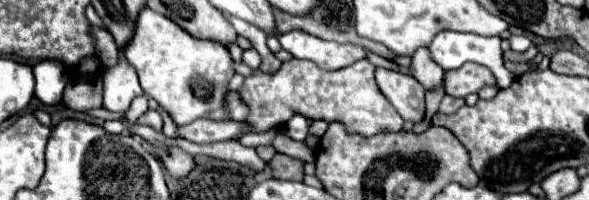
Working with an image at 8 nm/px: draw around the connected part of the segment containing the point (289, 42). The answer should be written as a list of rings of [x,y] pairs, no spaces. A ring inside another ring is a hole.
[[[291,30],[279,36],[283,50],[299,60],[311,60],[323,70],[339,70],[357,60],[363,60],[367,52],[355,44],[339,44],[327,42],[321,38],[313,38],[301,30]]]

